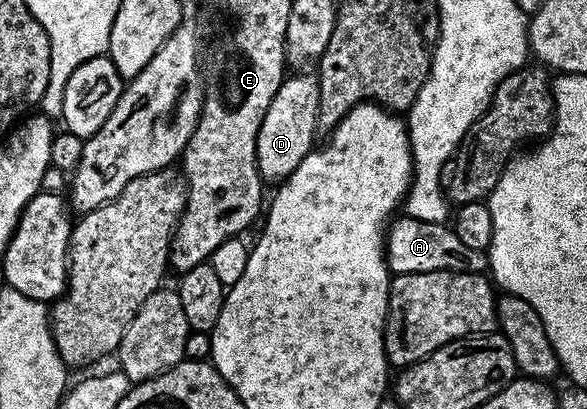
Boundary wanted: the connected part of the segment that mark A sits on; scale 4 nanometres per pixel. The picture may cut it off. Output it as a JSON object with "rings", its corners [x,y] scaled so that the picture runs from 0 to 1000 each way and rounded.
{"rings":[[[683,523],[659,557],[656,643],[670,675],[734,660],[825,667],[833,655],[833,621],[828,611],[802,611],[802,601],[794,601],[763,545],[716,540],[714,533]]]}

